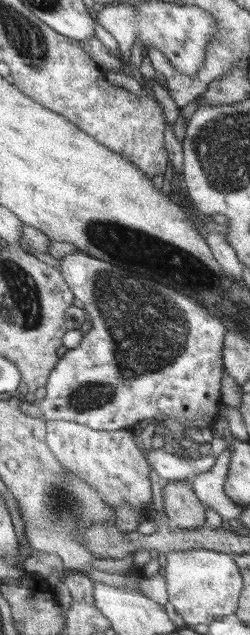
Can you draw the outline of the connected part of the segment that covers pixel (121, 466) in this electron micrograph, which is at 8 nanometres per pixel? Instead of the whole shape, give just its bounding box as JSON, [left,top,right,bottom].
[46,420,152,518]

